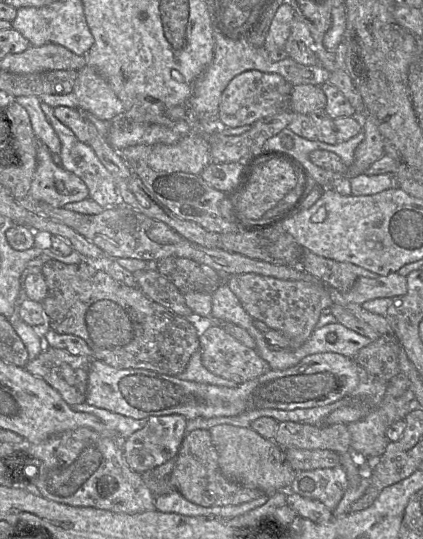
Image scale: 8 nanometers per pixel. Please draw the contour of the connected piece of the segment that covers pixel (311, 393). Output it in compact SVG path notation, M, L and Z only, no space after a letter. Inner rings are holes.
M337 353L306 356L291 368L270 369L236 387L185 381L145 369L115 369L102 361L93 360L85 403L138 420L171 414L179 414L191 420L198 417L230 417L258 409L290 411L325 406L350 396L358 382L357 363Z

